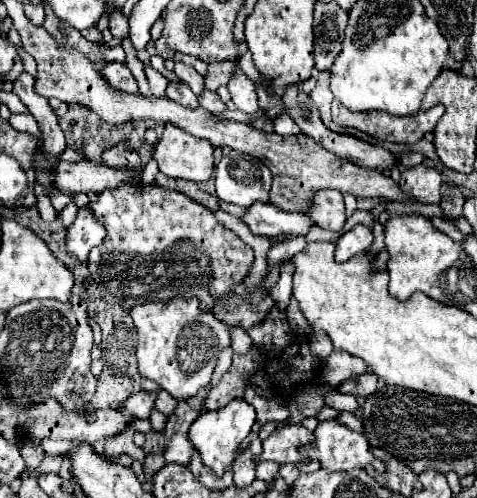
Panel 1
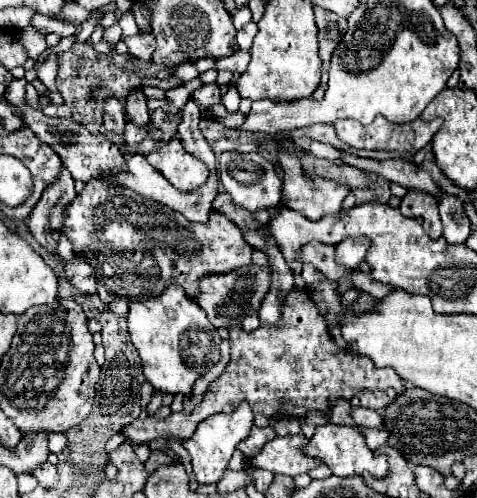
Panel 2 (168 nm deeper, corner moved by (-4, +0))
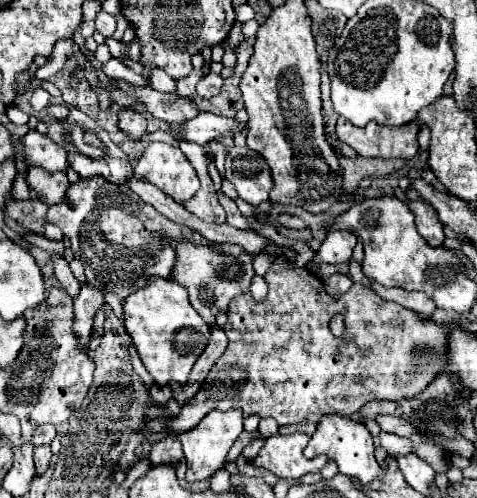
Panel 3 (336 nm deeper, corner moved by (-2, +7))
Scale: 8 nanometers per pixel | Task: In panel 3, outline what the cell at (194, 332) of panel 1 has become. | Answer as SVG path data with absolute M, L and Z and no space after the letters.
M150 278L146 288L132 292L124 300L124 316L126 330L132 336L140 360L154 382L158 386L166 386L170 382L184 384L210 338L210 328L192 308L186 288L182 288L174 280Z

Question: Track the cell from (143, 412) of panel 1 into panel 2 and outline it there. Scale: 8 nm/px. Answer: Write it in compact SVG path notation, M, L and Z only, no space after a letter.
M154 391L152 399L150 399L148 407L146 407L148 415L154 415L154 411L156 411L158 407L162 407L162 405L170 405L170 403L173 401L173 398L174 396L168 395L168 393L162 393L162 391Z

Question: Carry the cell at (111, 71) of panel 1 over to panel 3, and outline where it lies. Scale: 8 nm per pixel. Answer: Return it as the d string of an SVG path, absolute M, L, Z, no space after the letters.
M122 108L118 114L118 128L126 132L132 140L142 140L142 136L146 134L146 118L140 112Z

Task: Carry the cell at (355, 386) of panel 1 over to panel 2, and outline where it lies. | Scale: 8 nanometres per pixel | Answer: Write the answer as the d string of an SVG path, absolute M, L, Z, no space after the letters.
M360 391L360 395L354 395L350 399L352 407L370 407L376 411L382 411L388 403L390 399L384 391Z

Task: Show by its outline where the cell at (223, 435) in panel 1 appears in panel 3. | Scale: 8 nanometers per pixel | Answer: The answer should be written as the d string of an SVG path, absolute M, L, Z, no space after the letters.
M212 410L210 414L206 414L202 418L202 422L184 432L178 434L182 448L184 448L184 458L188 464L188 472L186 472L186 480L188 482L196 482L196 480L206 480L208 476L212 476L224 462L228 450L232 448L232 444L236 442L236 438L242 434L242 412L240 410L228 410L228 412L220 412L220 410Z

